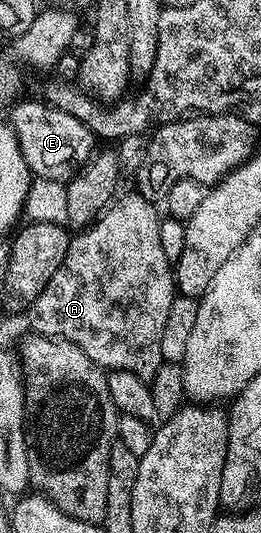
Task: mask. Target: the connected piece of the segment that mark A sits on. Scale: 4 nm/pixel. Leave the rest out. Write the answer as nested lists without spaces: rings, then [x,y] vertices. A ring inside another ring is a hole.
[[[139,194],[123,195],[110,203],[88,227],[70,238],[63,263],[27,309],[29,323],[33,326],[30,328],[36,334],[68,339],[79,345],[79,349],[83,349],[98,367],[109,371],[130,371],[148,381],[155,377],[155,369],[159,369],[163,361],[163,325],[167,325],[167,313],[175,298],[175,271],[159,241],[162,216],[157,215],[153,208],[156,206]]]

